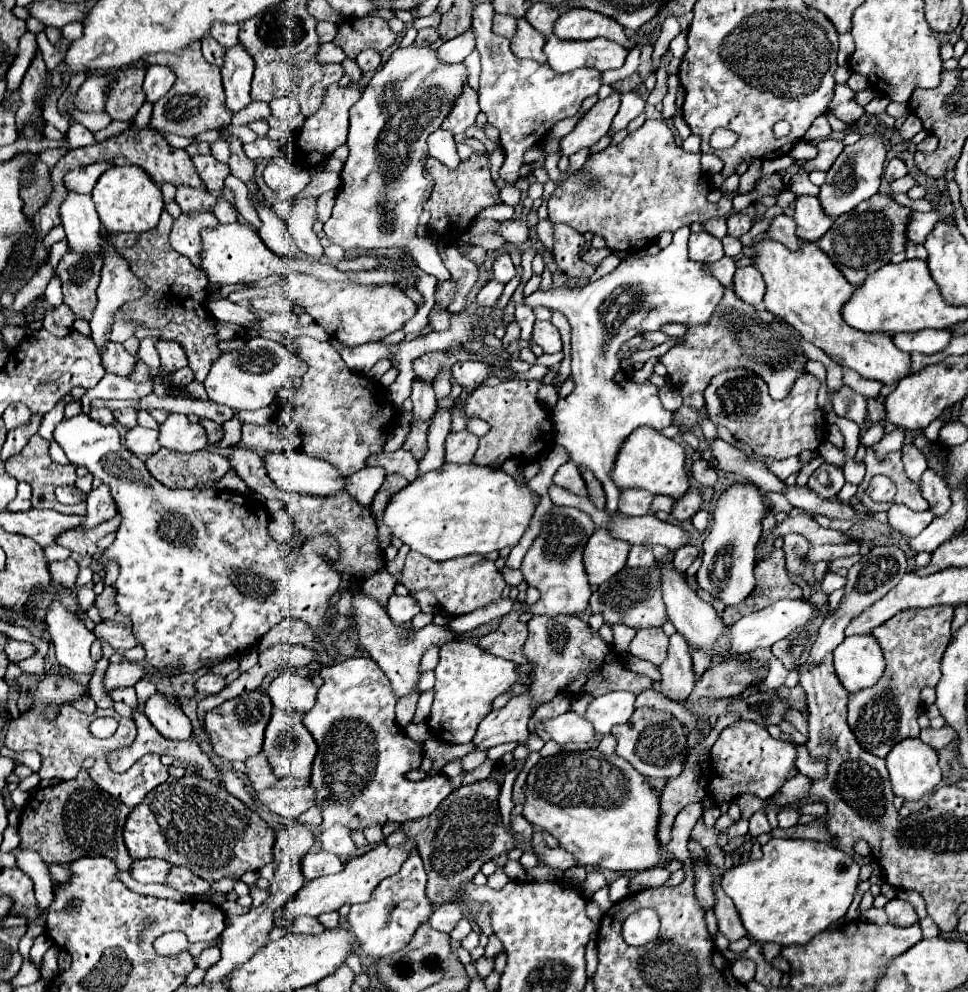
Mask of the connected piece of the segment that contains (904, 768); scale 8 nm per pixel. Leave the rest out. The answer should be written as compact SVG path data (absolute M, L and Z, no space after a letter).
M907 738L895 744L885 764L893 794L905 800L919 800L941 782L937 752L919 738Z

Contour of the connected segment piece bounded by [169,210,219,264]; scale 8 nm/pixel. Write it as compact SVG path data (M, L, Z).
M199 210L197 214L181 214L173 220L173 228L169 234L171 246L187 256L193 264L199 262L199 230L203 226L217 226L217 218L209 210Z

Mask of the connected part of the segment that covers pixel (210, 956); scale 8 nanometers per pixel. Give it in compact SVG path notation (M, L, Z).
M207 948L207 950L203 950L203 952L197 956L195 964L197 964L201 970L207 970L207 968L213 966L215 962L219 962L219 958L221 958L219 948Z

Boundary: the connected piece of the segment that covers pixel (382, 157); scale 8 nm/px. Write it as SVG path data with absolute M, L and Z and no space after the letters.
M429 46L397 48L381 70L377 70L363 98L351 108L349 158L341 172L343 182L333 214L323 226L333 244L367 250L399 246L417 260L421 270L437 276L439 284L451 276L433 240L417 236L417 220L433 190L433 178L423 166L429 158L427 138L441 126L463 82L467 82L465 64L443 66L437 60L437 52Z

